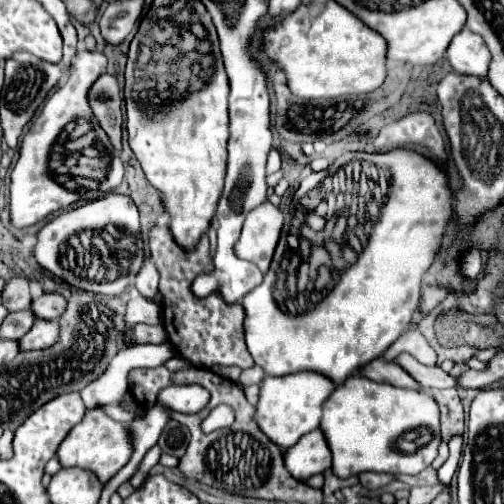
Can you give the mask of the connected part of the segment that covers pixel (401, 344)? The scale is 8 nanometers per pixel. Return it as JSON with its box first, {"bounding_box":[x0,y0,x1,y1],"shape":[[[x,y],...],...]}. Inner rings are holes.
{"bounding_box":[383,324,437,366],"shape":[[[416,324],[409,328],[404,337],[400,337],[396,343],[392,344],[383,357],[386,361],[394,361],[400,353],[404,352],[410,353],[424,365],[435,366],[437,363],[435,351],[419,332]]]}

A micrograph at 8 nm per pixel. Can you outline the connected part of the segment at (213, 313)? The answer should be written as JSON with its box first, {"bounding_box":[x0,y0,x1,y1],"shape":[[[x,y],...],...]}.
{"bounding_box":[148,225,254,369],"shape":[[[154,225],[150,229],[148,243],[150,243],[150,255],[160,271],[160,293],[164,297],[162,311],[168,317],[172,317],[174,325],[174,329],[166,329],[174,349],[184,359],[192,361],[196,367],[206,369],[210,369],[212,365],[238,365],[242,369],[252,367],[254,361],[244,343],[244,327],[242,327],[244,307],[240,303],[226,303],[218,293],[212,293],[208,297],[196,297],[192,293],[194,275],[214,271],[214,263],[208,249],[208,235],[204,233],[194,249],[184,249],[174,241],[166,225],[164,227]]]}

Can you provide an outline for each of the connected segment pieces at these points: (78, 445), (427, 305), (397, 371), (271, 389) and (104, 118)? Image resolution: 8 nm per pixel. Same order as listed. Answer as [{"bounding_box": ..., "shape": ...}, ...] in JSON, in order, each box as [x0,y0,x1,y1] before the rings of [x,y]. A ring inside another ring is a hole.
[{"bounding_box":[58,409,132,483],"shape":[[[100,409],[86,411],[84,419],[66,435],[66,439],[58,447],[58,459],[62,467],[68,469],[80,467],[92,471],[100,479],[100,483],[106,483],[110,477],[114,477],[122,469],[122,465],[126,465],[130,453],[132,453],[132,441],[130,441],[128,425],[112,421]]]},{"bounding_box":[420,285,448,311],"shape":[[[426,285],[424,287],[424,297],[422,297],[422,303],[420,303],[420,309],[422,311],[430,311],[432,307],[436,307],[448,293],[438,287],[438,285]]]},{"bounding_box":[362,359,420,391],"shape":[[[374,359],[374,363],[370,363],[370,367],[364,367],[362,375],[372,381],[390,383],[396,387],[406,387],[406,389],[416,389],[416,391],[420,389],[416,379],[412,379],[410,373],[404,371],[398,363],[386,363],[382,359]]]},{"bounding_box":[254,373,334,447],"shape":[[[298,373],[286,375],[282,379],[264,377],[260,385],[260,397],[256,403],[254,421],[262,429],[262,433],[280,447],[292,447],[302,435],[314,431],[320,425],[322,417],[322,403],[330,397],[334,385],[328,379],[322,379],[318,373]]]},{"bounding_box":[88,73,122,151],"shape":[[[102,73],[88,93],[88,103],[100,127],[110,137],[114,151],[122,151],[122,95],[116,75]]]}]

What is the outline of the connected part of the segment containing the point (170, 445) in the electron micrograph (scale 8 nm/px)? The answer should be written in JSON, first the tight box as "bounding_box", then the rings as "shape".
{"bounding_box":[158,421,190,457],"shape":[[[170,421],[170,425],[164,427],[164,431],[162,431],[160,439],[158,439],[158,445],[162,447],[164,453],[182,457],[186,447],[188,447],[188,439],[190,439],[188,429],[184,425],[176,423],[176,421]]]}

